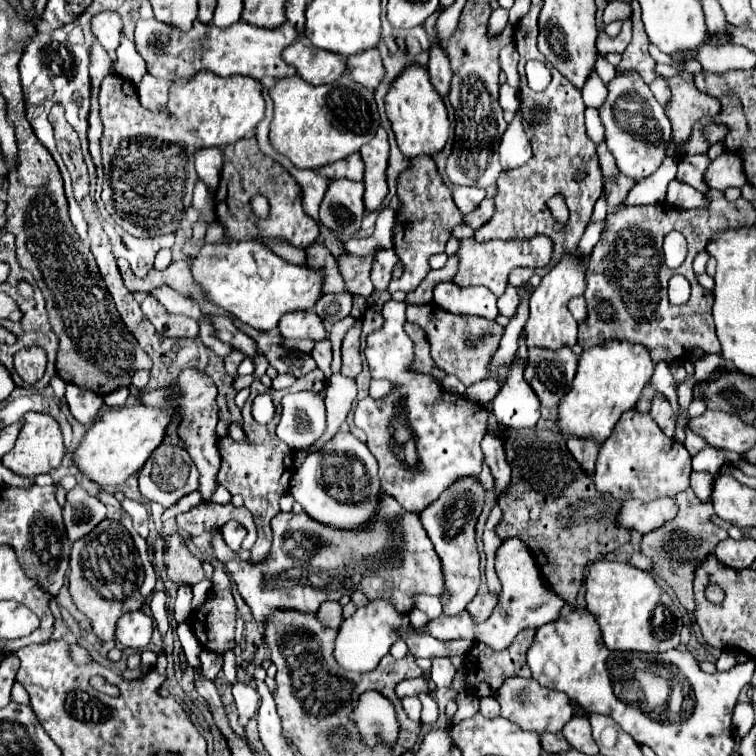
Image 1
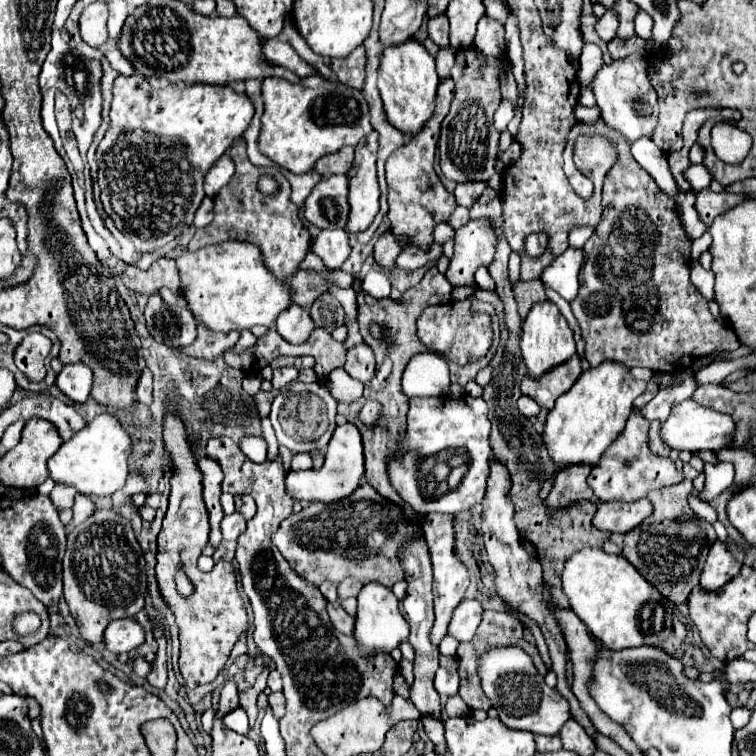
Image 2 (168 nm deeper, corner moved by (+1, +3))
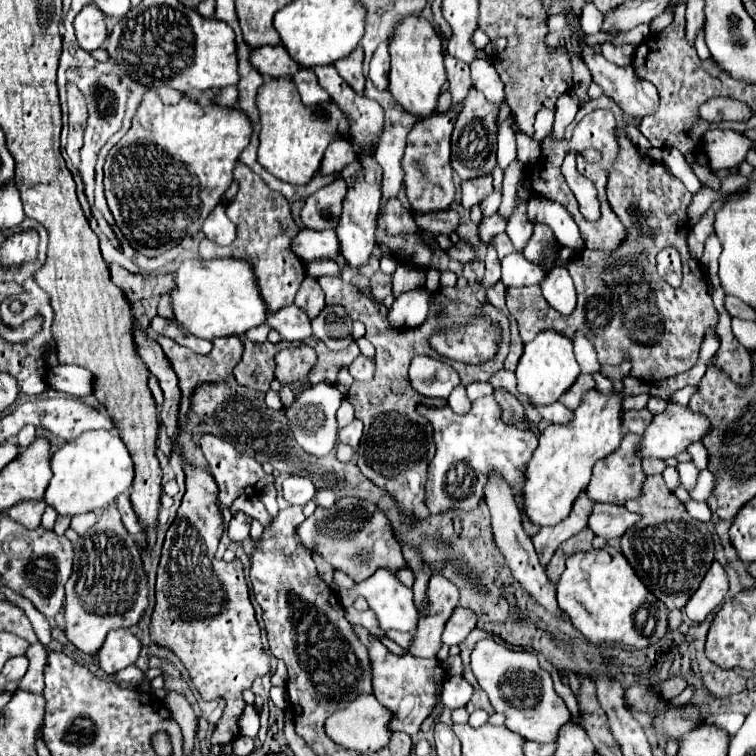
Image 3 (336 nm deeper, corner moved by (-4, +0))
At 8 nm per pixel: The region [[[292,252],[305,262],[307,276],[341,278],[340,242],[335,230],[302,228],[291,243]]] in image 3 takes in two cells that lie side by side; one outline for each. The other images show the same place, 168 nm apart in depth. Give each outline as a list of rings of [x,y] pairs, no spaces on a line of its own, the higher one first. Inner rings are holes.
[[[302,228],[291,243],[292,252],[303,262],[330,259],[341,263],[340,242],[335,230],[316,231]]]
[[[315,259],[305,262],[307,276],[320,279],[320,277],[337,276],[341,278],[341,266],[339,262],[330,259]]]

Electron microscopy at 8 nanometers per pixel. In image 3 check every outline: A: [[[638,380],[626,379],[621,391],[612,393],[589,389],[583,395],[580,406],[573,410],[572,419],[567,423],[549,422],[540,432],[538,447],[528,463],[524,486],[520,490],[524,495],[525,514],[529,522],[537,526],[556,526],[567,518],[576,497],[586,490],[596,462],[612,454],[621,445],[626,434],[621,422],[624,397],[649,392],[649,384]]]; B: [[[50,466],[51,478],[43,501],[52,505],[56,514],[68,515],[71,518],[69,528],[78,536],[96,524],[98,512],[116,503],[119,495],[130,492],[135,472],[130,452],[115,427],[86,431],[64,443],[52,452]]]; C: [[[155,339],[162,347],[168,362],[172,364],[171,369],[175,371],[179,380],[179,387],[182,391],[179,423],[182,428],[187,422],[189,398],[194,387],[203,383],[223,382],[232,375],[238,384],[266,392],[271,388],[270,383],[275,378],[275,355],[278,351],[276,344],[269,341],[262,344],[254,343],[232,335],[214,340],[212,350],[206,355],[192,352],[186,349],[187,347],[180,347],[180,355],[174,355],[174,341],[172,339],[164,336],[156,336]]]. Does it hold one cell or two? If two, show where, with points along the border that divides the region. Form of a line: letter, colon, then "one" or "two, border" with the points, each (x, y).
A: one
B: two, border (98, 511), (88, 510), (70, 517)
C: two, border (243, 339), (241, 357), (233, 367), (232, 374)

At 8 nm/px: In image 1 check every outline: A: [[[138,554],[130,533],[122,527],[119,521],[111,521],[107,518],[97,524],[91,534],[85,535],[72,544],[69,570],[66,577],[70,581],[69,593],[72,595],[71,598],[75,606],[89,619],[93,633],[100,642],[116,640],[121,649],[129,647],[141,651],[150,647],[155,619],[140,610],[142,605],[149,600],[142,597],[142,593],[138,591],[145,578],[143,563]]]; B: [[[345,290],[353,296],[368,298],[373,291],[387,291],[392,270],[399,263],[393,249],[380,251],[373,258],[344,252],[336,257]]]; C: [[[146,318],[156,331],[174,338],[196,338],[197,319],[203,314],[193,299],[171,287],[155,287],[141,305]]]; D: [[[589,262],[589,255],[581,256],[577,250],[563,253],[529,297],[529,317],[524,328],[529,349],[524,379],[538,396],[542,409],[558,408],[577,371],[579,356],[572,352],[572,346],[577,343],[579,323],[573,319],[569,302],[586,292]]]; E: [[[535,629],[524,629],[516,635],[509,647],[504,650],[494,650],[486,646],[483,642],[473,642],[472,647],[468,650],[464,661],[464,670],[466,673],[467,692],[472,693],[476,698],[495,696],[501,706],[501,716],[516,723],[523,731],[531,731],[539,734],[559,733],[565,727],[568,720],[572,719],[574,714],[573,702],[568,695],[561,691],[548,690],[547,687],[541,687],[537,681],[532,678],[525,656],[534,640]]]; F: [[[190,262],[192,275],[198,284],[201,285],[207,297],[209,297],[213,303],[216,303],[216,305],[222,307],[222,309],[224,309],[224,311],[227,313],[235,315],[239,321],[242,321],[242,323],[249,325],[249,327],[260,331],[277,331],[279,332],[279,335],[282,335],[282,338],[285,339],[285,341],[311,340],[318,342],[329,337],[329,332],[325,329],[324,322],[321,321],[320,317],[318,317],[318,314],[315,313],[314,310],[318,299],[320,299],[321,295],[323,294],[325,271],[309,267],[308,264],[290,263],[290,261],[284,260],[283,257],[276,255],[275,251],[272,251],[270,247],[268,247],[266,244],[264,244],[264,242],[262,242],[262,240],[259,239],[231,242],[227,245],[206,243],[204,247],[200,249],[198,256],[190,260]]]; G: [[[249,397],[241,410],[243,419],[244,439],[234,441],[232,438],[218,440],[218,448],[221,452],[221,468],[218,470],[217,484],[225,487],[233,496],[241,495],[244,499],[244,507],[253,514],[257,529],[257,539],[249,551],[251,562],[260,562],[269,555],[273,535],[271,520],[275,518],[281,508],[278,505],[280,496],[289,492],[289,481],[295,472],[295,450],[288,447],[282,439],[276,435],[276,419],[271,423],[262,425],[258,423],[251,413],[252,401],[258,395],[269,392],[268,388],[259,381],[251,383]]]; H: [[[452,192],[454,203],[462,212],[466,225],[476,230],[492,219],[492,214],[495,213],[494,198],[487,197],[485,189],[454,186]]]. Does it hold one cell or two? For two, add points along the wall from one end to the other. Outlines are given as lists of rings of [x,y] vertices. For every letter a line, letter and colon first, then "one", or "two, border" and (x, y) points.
A: two, border (139, 610), (128, 610), (118, 620), (115, 626), (115, 639)
B: two, border (373, 258), (370, 268), (370, 279), (375, 290)
C: two, border (151, 293), (170, 312), (185, 314), (196, 320)
D: two, border (529, 348), (534, 345), (550, 349), (564, 345), (571, 348)
E: two, border (531, 678), (521, 676), (509, 677), (496, 689), (495, 695)
F: two, border (313, 309), (288, 312), (278, 321), (276, 330)
G: one
H: two, border (486, 195), (470, 213), (464, 216)

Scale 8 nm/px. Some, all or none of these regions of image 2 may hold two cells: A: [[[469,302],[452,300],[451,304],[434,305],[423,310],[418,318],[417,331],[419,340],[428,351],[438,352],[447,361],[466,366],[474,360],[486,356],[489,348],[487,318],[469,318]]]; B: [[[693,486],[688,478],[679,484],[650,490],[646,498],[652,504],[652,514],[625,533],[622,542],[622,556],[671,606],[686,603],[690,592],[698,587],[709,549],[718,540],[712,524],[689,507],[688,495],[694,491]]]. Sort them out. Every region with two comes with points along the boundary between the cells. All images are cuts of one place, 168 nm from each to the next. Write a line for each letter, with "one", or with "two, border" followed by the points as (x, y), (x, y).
A: one
B: one

